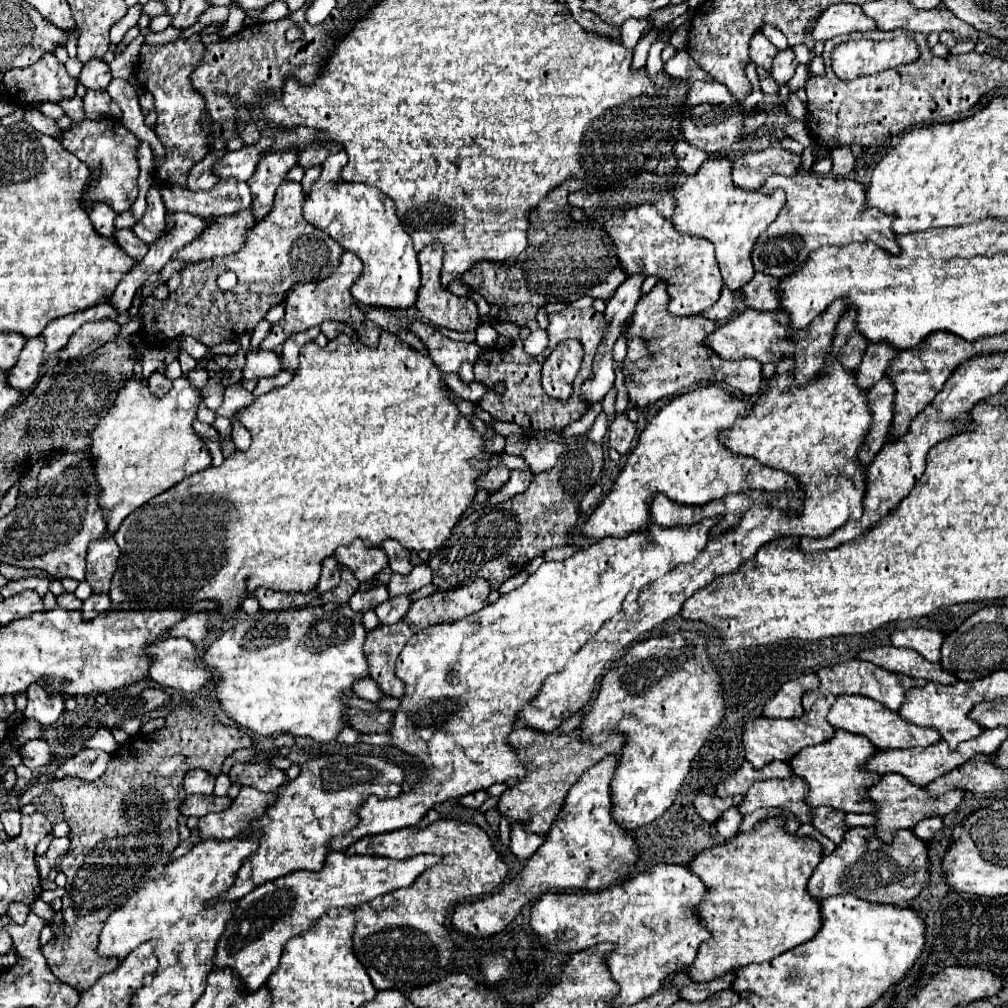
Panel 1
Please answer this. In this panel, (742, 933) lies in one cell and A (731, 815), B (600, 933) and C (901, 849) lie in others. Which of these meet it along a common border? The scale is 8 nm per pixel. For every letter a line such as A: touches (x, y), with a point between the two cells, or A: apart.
A: touches (734, 836)
B: touches (699, 916)
C: touches (810, 878)

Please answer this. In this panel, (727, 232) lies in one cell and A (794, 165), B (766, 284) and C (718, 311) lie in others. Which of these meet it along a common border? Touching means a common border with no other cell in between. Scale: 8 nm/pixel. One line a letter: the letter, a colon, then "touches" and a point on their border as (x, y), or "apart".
A: touches (737, 185)
B: touches (749, 281)
C: touches (729, 287)

